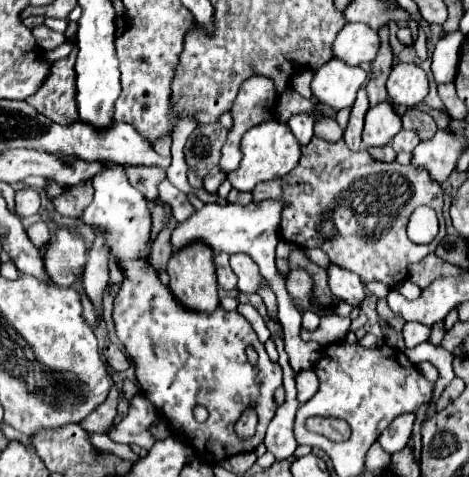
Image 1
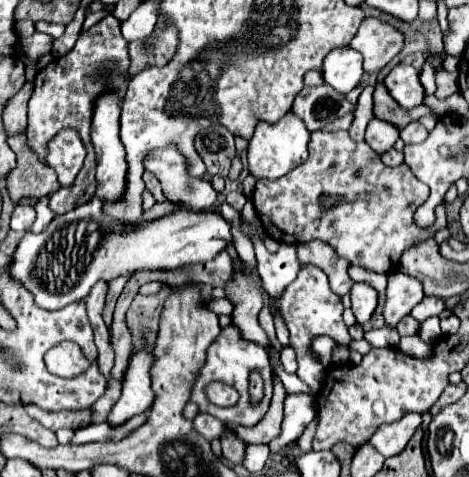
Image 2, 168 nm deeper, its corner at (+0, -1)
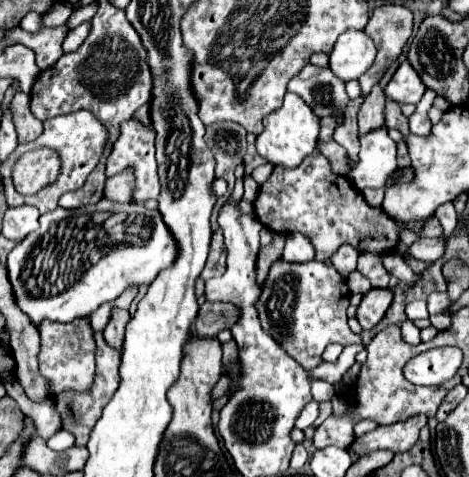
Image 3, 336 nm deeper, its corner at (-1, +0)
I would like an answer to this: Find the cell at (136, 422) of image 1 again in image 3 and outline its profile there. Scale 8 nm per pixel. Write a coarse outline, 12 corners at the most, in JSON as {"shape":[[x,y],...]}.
{"shape":[[55,433],[47,445],[65,451],[75,445],[73,433]]}

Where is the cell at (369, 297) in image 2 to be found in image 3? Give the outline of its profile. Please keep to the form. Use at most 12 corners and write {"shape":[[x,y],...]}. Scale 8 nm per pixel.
{"shape":[[371,289],[357,307],[363,329],[375,327],[389,309],[391,289]]}

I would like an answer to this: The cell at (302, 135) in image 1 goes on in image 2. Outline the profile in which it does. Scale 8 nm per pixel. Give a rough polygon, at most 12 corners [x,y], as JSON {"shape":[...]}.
{"shape":[[324,82],[304,86],[292,110],[324,130],[354,104]]}

